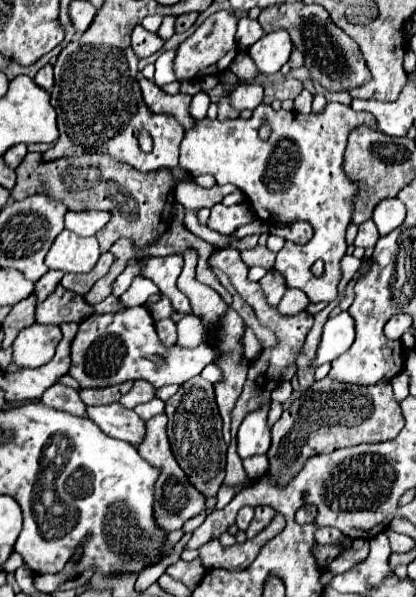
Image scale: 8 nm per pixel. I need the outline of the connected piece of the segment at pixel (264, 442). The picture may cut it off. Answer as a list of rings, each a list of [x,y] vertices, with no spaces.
[[[269,406],[259,407],[251,411],[243,423],[239,425],[237,433],[237,453],[241,459],[261,455],[269,451],[271,445],[271,429],[267,425]]]

